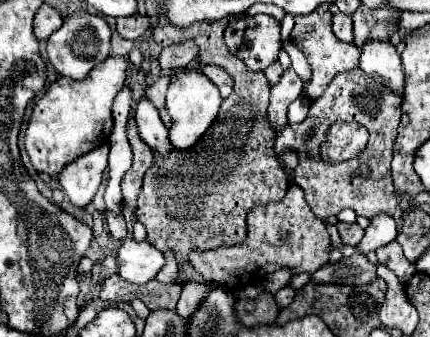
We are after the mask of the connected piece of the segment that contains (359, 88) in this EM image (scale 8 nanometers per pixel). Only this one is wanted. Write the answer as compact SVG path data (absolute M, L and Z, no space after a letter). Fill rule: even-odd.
M354 68L352 72L336 76L328 84L326 92L312 102L304 122L288 124L276 136L274 142L276 158L280 158L284 150L294 150L298 154L298 166L290 174L286 172L286 176L306 192L306 202L312 208L314 216L324 220L328 216L336 216L344 208L352 208L358 216L366 218L374 218L378 214L394 216L398 208L398 196L392 186L390 162L392 162L392 146L396 140L396 128L400 124L400 100L402 96L392 96L388 88L380 88L380 84L368 84L364 72L360 72L360 68ZM338 120L362 124L368 130L370 140L358 158L326 164L320 156L320 146L328 140L328 130ZM312 124L318 124L320 128L316 128L316 134L308 138L306 134L312 132ZM364 162L370 166L370 176L366 180L360 180L354 174L358 166Z

